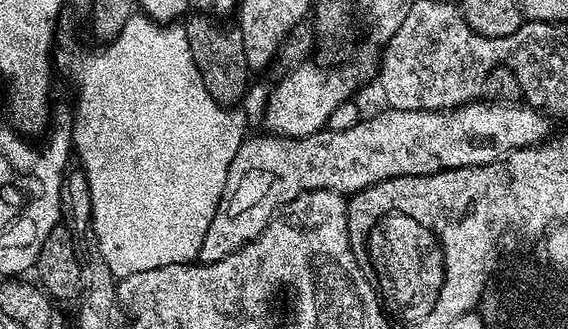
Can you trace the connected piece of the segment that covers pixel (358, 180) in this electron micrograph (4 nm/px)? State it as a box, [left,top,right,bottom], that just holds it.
[199,103,549,265]

